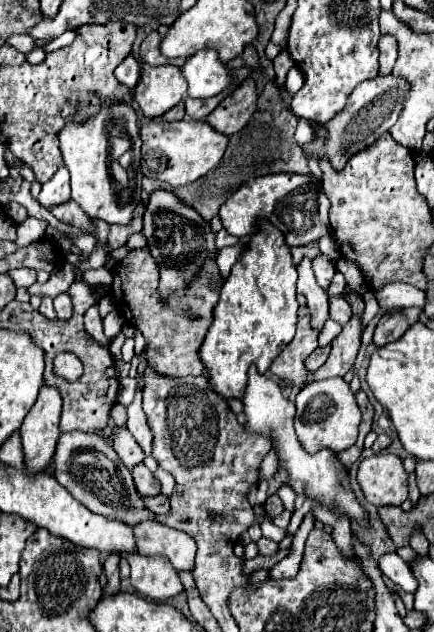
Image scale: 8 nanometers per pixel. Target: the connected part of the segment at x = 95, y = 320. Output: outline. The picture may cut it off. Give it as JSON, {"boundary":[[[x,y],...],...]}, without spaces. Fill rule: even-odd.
{"boundary":[[[92,305],[86,313],[84,313],[84,327],[86,327],[86,331],[92,335],[92,337],[96,337],[99,343],[102,345],[110,345],[110,341],[102,331],[102,317],[100,317],[100,313],[98,313],[98,305]]]}

